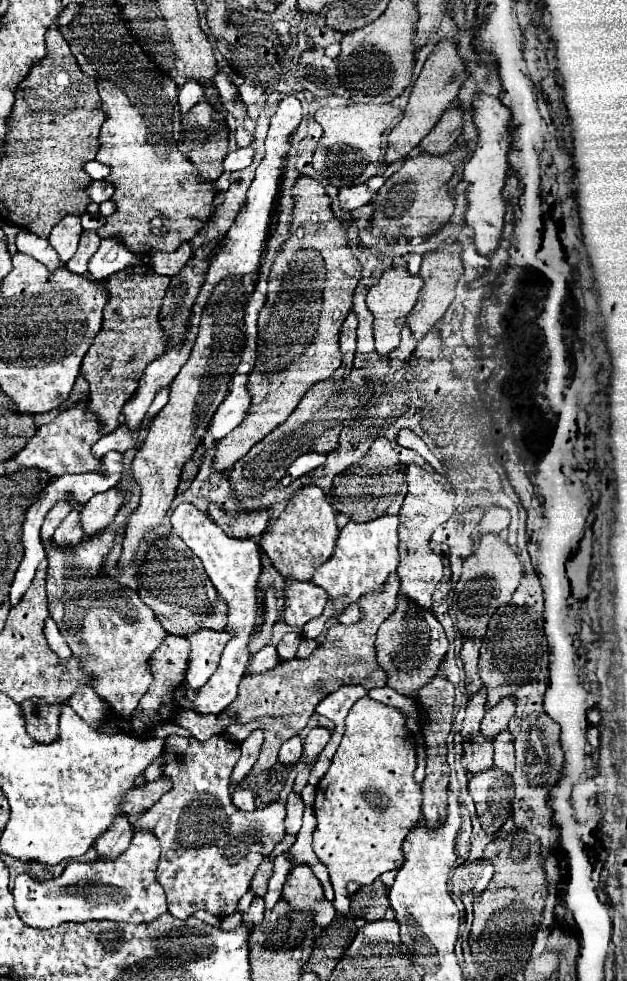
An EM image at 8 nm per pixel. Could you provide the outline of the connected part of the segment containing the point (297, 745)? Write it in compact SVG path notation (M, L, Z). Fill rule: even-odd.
M296 735L296 737L288 739L286 743L282 743L280 753L278 753L278 761L280 761L280 763L290 763L290 765L294 765L294 763L300 759L300 755L302 755L302 741L300 741L300 737Z

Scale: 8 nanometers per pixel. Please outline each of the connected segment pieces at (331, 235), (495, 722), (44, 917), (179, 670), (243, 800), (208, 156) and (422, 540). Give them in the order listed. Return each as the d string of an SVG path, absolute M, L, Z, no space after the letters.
M300 177L292 189L294 193L294 213L292 213L292 235L282 245L282 251L278 253L270 283L268 283L268 299L264 303L264 309L258 315L258 349L256 349L256 367L250 373L248 391L252 395L252 407L240 427L236 427L230 435L218 441L214 469L216 471L228 471L232 465L242 459L254 443L264 439L272 429L276 429L300 403L302 395L318 381L328 379L342 363L340 353L340 329L346 319L346 315L352 311L352 295L358 287L362 265L354 257L350 243L346 239L346 225L332 213L330 209L330 197L324 189L324 185L312 177Z
M512 697L500 699L500 703L496 707L486 711L480 733L488 735L488 737L496 737L502 729L508 727L508 721L514 715L514 709L516 709L516 699L512 699Z
M136 831L130 847L118 855L116 859L96 859L96 861L72 861L62 871L60 877L50 881L36 881L28 873L22 873L14 881L12 895L16 897L16 913L30 927L50 929L62 923L86 923L86 921L124 921L124 923L148 923L168 911L166 895L160 883L156 881L156 867L160 859L160 841L152 835L152 831Z
M166 635L164 643L160 643L160 647L152 653L152 659L148 661L148 667L152 667L152 687L148 687L148 693L142 695L136 711L132 715L116 715L114 711L108 713L104 725L116 727L122 733L132 733L136 737L142 737L146 733L150 733L150 729L154 725L160 723L170 723L176 719L176 715L182 711L182 705L176 699L176 691L184 685L186 681L186 669L190 663L190 655L188 655L190 647L188 647L188 639L184 637L174 637L174 635Z
M238 787L234 793L232 793L232 801L238 809L242 811L254 811L256 805L254 805L254 793L250 789L244 789L244 787Z
M208 101L196 103L196 107L192 107L192 111L188 111L182 117L182 131L180 131L178 147L200 171L200 179L216 181L222 175L224 171L222 161L228 155L228 125L224 121L212 119L212 105Z
M418 469L418 479L410 479L408 483L408 495L404 499L404 505L400 509L400 525L398 525L398 551L400 551L400 565L398 565L398 577L400 577L400 593L402 597L414 601L426 611L432 611L432 593L442 579L442 559L434 555L430 549L430 535L434 529L444 523L452 511L454 511L454 495L456 487L452 487L446 477L440 477L436 473L424 471L424 477L432 479L420 479L420 469Z

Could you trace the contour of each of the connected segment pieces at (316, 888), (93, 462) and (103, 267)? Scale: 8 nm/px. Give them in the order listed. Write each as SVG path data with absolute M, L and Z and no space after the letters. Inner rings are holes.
M296 865L290 871L288 881L282 889L282 897L286 897L286 901L296 909L312 911L314 921L322 927L326 927L336 915L332 903L322 893L320 881L306 865Z
M84 399L84 401L76 403L74 407L62 411L52 423L42 425L36 431L36 435L26 443L26 447L8 461L6 475L16 473L18 465L38 467L38 469L50 473L52 477L60 477L60 475L68 475L68 473L100 471L100 459L96 459L90 449L102 435L104 433L100 429L100 419L96 417L96 413L92 413L88 409L88 399Z
M112 237L112 239L104 239L100 243L96 255L90 259L88 273L94 281L102 281L116 271L134 267L138 263L140 263L140 257L136 253L132 253L130 249L126 249L126 245L120 239Z

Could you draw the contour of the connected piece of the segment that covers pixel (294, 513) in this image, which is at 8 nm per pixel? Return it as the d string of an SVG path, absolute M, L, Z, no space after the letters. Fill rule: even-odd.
M316 485L302 487L296 491L282 511L282 515L272 523L258 539L260 549L270 557L274 569L280 575L292 575L298 581L312 579L316 567L326 563L332 553L338 539L338 527L336 527L336 515L334 509L324 495L324 491Z

